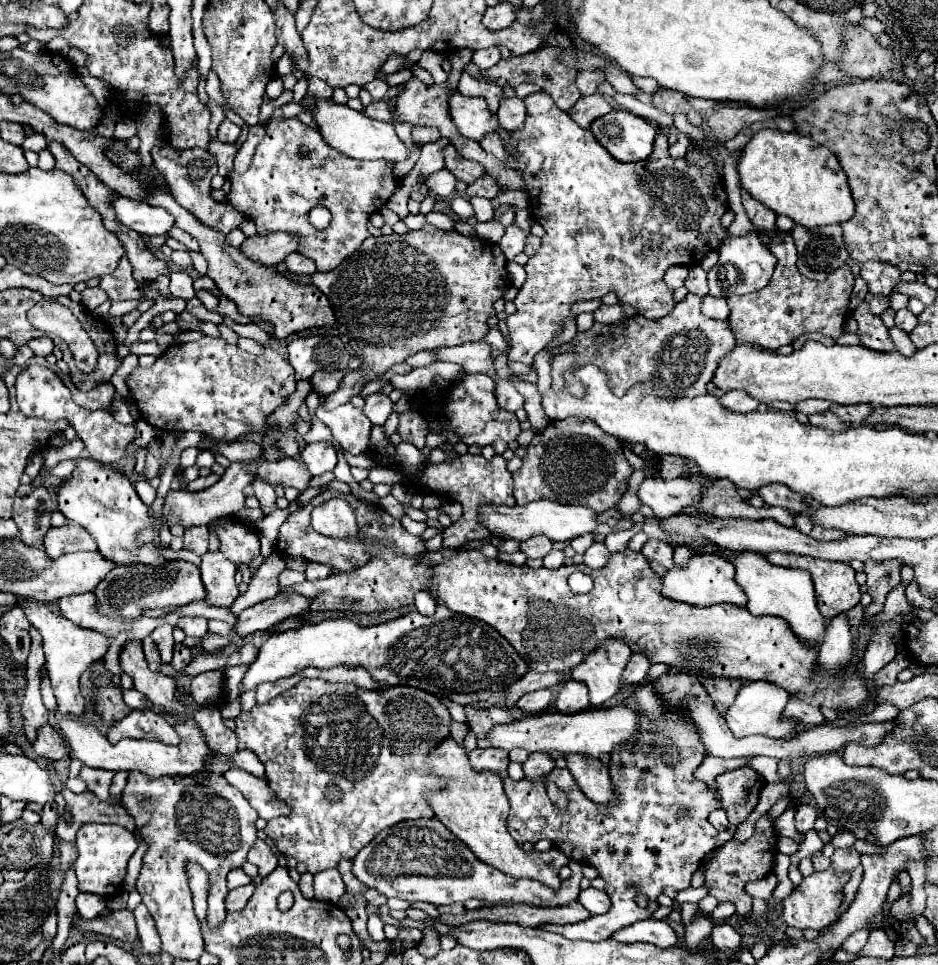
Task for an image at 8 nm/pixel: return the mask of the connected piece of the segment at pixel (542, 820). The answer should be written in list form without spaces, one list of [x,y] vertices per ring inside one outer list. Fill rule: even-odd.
[[[680,720],[644,724],[644,736],[640,736],[640,740],[624,744],[610,756],[612,784],[618,792],[620,804],[592,804],[580,792],[576,780],[572,780],[572,774],[566,768],[554,768],[548,780],[562,788],[570,798],[570,810],[560,812],[546,796],[544,782],[532,782],[526,778],[514,782],[508,778],[508,752],[502,748],[476,748],[468,754],[474,770],[490,770],[500,774],[506,796],[510,800],[508,830],[518,844],[546,838],[554,842],[556,848],[562,850],[568,858],[594,866],[606,880],[605,891],[612,900],[608,914],[590,916],[586,924],[544,924],[540,928],[561,933],[570,940],[600,942],[628,924],[650,918],[650,914],[658,908],[656,898],[666,886],[674,890],[690,888],[692,874],[698,870],[704,856],[734,838],[738,822],[744,822],[754,810],[760,798],[760,790],[766,782],[752,768],[738,768],[716,778],[718,798],[704,782],[694,778],[694,770],[704,760],[704,756],[704,748],[696,744],[692,728],[684,728]],[[682,808],[688,810],[686,816],[680,814]],[[716,808],[726,810],[730,818],[730,830],[718,832],[708,822],[708,814]],[[638,892],[648,896],[650,902],[646,908],[636,904]]]

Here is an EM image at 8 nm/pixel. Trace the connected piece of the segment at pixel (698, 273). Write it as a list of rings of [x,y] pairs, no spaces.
[[[700,268],[699,270],[692,270],[684,282],[684,286],[689,292],[696,292],[698,296],[703,298],[709,293],[708,282],[707,282],[707,273]]]

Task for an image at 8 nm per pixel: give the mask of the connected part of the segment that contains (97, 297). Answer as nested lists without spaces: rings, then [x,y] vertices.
[[[96,286],[96,288],[86,288],[84,292],[82,292],[82,306],[86,308],[86,310],[94,310],[96,306],[100,306],[102,302],[106,302],[108,300],[108,294],[100,288],[100,286]]]

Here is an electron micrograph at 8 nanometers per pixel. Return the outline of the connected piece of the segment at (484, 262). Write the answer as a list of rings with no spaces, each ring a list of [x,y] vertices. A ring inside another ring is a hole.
[[[426,224],[424,228],[412,230],[404,236],[370,236],[348,260],[344,260],[344,264],[332,272],[312,274],[312,284],[328,296],[336,316],[336,328],[340,334],[348,336],[352,344],[356,344],[362,356],[360,370],[350,372],[340,382],[340,388],[324,400],[326,408],[336,408],[350,402],[352,396],[358,396],[376,376],[386,374],[394,364],[404,362],[420,350],[460,346],[464,342],[482,340],[488,334],[488,318],[496,314],[492,304],[504,296],[510,286],[510,278],[506,272],[506,258],[498,244],[462,236],[456,230],[444,232]]]

